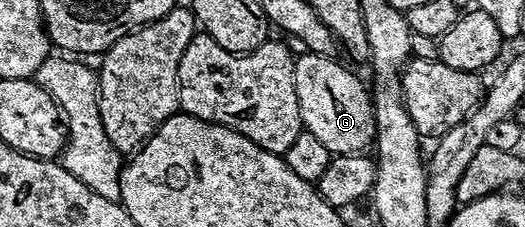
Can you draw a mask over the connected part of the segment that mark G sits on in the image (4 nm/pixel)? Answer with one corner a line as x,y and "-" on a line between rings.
310,51
296,56
297,103
301,107
303,127
306,132
317,135
317,139
321,139
333,155
361,153
376,138
375,103
368,86
367,89
363,86
362,79
335,59
325,53

